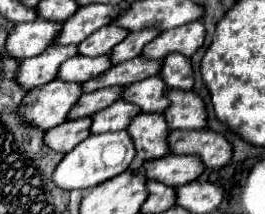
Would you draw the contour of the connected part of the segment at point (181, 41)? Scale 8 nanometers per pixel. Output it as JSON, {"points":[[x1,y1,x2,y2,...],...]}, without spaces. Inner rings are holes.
{"points":[[191,22,175,30,165,30,161,32,159,38,153,40,153,44,145,48,143,56,151,60,161,60,173,52,179,52,183,56,193,56,203,46,205,34,207,32,203,22]]}

